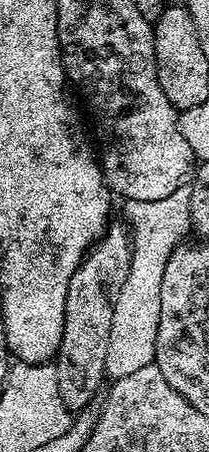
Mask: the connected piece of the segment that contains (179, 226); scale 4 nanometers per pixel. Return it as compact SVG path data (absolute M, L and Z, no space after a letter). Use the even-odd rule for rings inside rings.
M189 183L183 184L178 190L164 199L154 202L143 201L142 199L127 200L123 203L125 223L128 224L132 233L132 252L130 273L127 280L119 290L118 298L115 300L113 321L110 328L110 346L107 347L105 375L112 380L128 376L129 374L155 363L158 322L161 316L161 286L163 271L166 270L166 263L170 260L173 250L183 243L184 236L188 230L191 231L192 223L189 218L190 208Z

